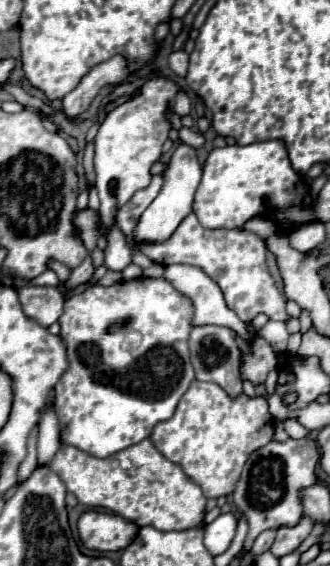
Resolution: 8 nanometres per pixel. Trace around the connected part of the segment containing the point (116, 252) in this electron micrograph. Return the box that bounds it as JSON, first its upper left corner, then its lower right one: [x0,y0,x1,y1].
[104,244,132,272]

